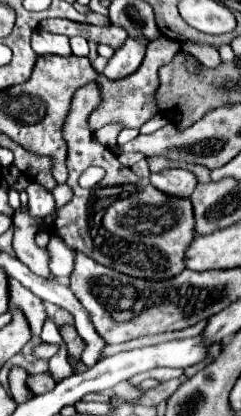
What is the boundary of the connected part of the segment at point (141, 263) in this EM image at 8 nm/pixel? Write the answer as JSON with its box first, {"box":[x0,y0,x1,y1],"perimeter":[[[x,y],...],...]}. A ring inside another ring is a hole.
{"box":[55,83,195,281],"perimeter":[[[89,83],[79,87],[79,91],[75,91],[73,101],[71,101],[71,109],[67,113],[65,119],[65,127],[63,127],[63,139],[67,143],[67,184],[75,191],[73,199],[61,207],[55,215],[55,235],[61,237],[73,251],[81,251],[85,255],[89,255],[91,259],[103,263],[105,267],[111,267],[119,273],[131,275],[131,277],[139,277],[145,281],[167,281],[167,277],[175,277],[185,269],[185,249],[187,245],[191,245],[191,241],[195,239],[195,215],[193,215],[193,205],[191,199],[181,199],[181,197],[167,197],[167,193],[159,193],[159,189],[155,189],[149,179],[137,177],[129,167],[123,167],[117,159],[115,153],[111,153],[105,145],[99,145],[99,141],[95,141],[95,131],[89,127],[89,115],[99,107],[101,103],[101,87],[97,83]],[[91,165],[99,165],[107,171],[105,179],[91,189],[81,189],[79,187],[79,175],[91,167]]]}

